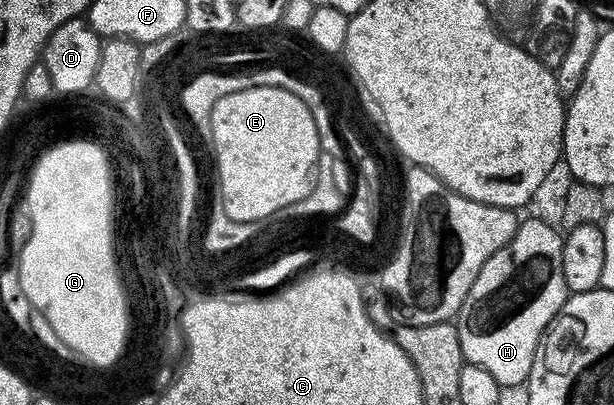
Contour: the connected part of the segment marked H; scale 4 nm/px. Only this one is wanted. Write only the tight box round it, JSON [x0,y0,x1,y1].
[456,217,568,385]

